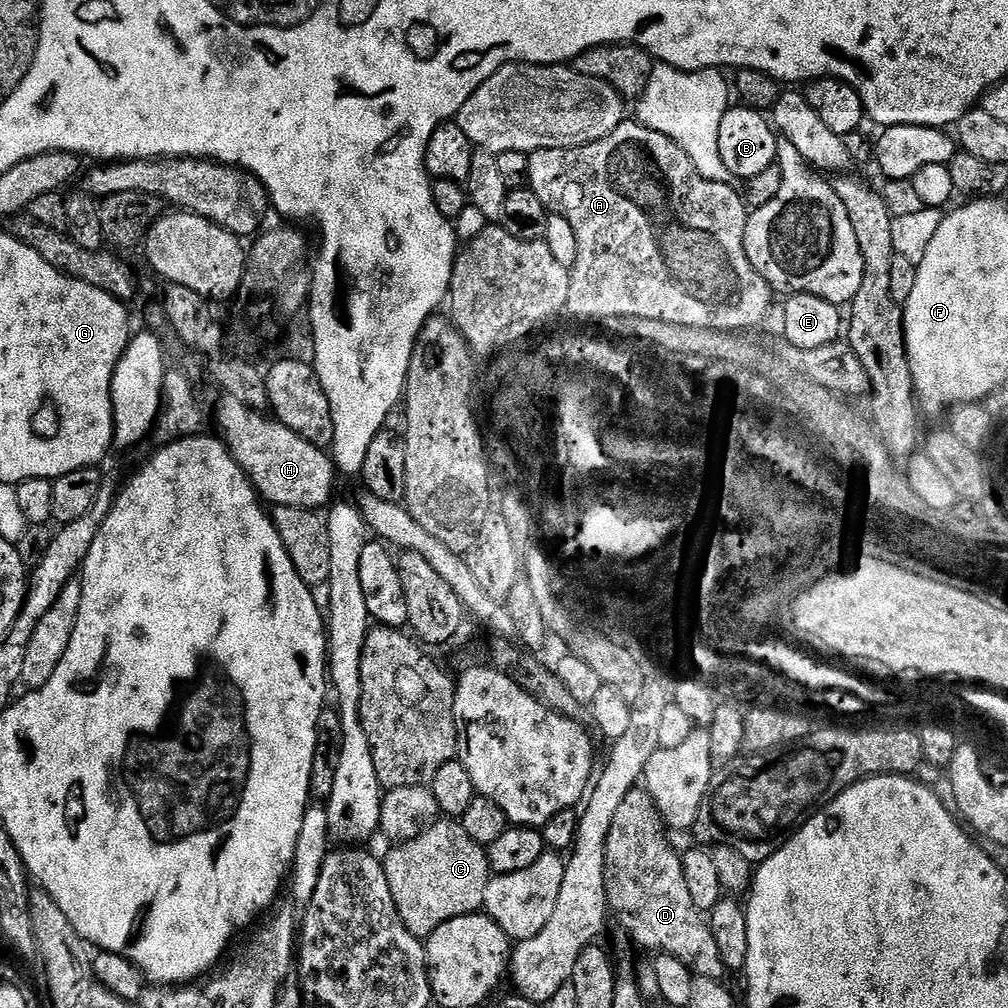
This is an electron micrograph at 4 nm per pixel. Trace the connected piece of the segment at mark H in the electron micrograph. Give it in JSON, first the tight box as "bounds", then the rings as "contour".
{"bounds":[214,394,336,510],"contour":[[[226,394],[222,398],[214,410],[214,422],[222,432],[228,452],[255,486],[257,495],[272,506],[302,506],[313,510],[325,507],[330,502],[336,475],[332,458],[273,417],[264,418],[263,413],[248,408],[233,396]]]}

